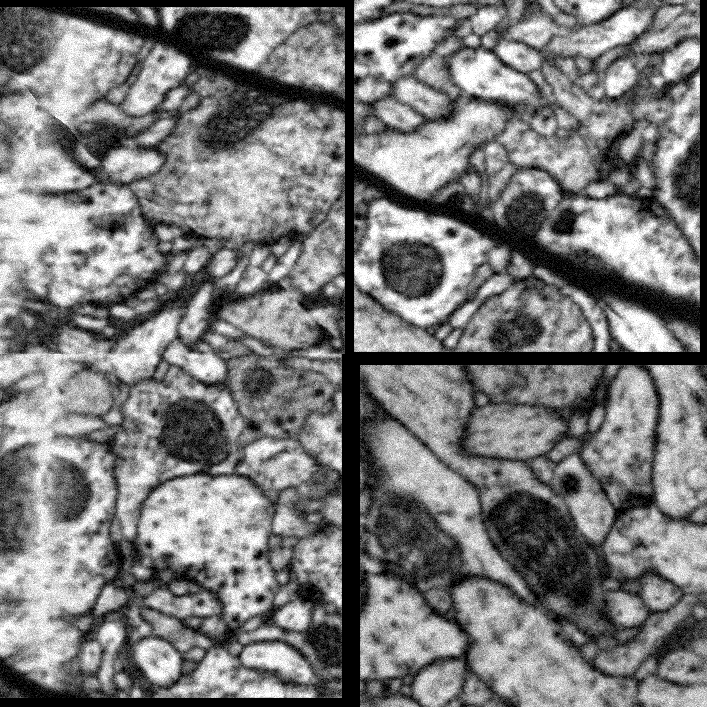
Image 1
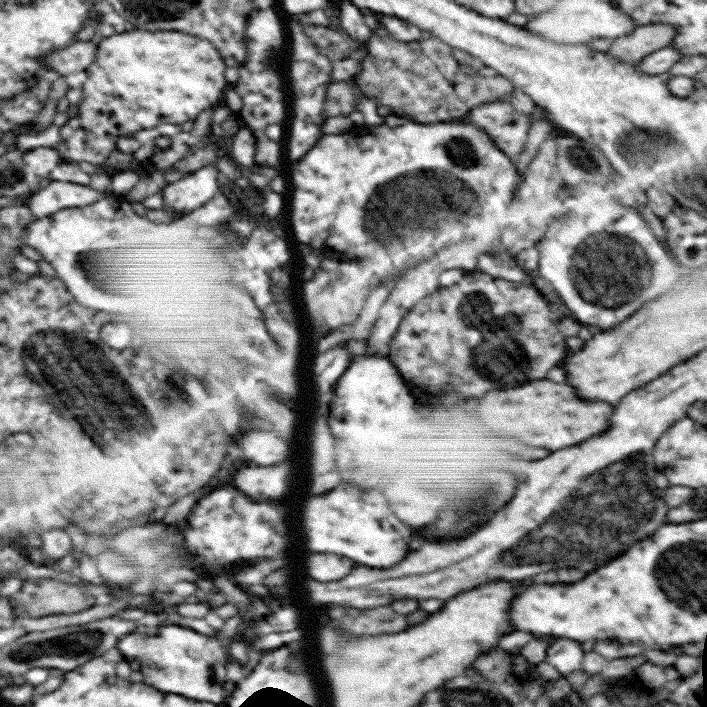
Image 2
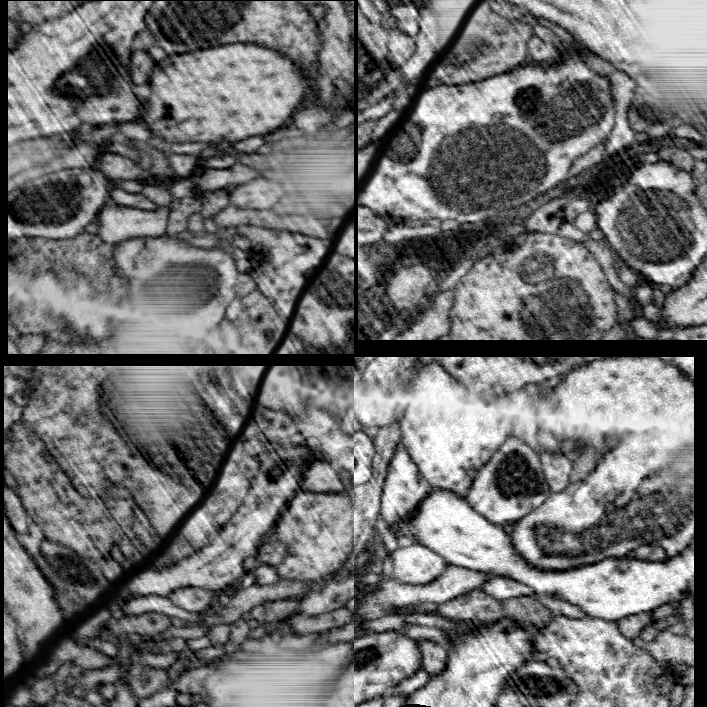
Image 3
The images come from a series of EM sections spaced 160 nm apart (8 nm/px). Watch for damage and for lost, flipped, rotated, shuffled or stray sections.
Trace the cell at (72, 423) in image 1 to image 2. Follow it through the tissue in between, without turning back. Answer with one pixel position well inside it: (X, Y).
(302, 0)

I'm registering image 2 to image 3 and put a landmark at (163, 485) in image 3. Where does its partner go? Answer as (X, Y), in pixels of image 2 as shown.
(68, 446)

